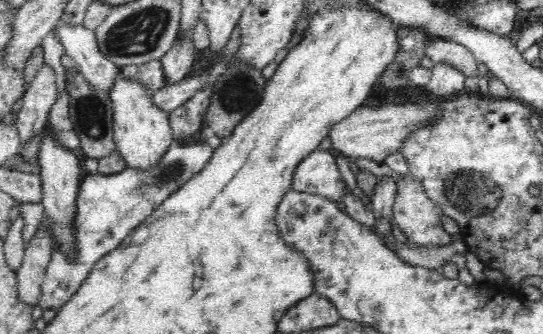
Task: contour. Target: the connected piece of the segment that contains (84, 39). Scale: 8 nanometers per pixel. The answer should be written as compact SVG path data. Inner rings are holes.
M58 24L57 36L64 44L65 53L76 62L76 68L86 82L97 91L110 93L119 74L118 66L98 48L95 31L86 29L82 24Z

